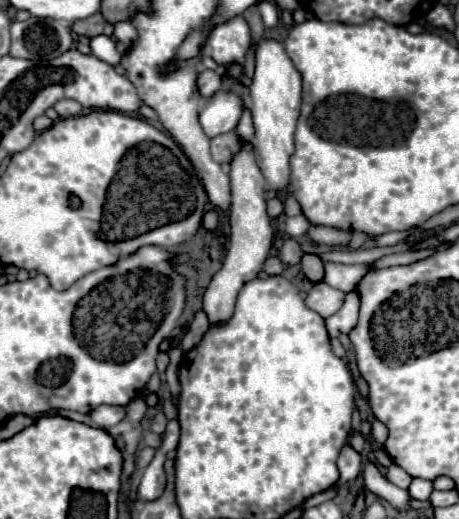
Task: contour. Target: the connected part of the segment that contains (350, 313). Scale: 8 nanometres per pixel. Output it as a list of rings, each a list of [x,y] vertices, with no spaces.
[[[348,292],[342,308],[330,318],[326,318],[326,330],[330,338],[338,338],[340,334],[350,334],[350,330],[358,322],[358,310],[360,310],[360,294]]]

